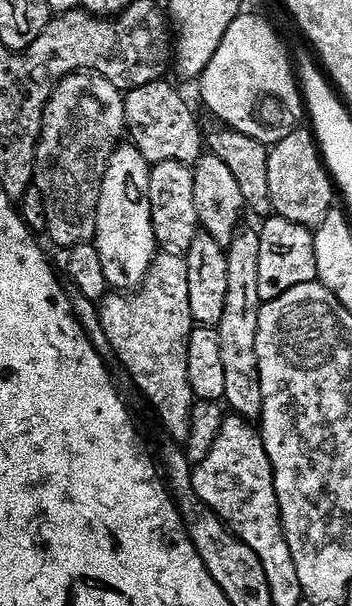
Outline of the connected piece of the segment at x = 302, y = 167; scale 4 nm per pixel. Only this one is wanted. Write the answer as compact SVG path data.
M294 129L282 136L282 140L271 143L268 146L266 172L270 183L272 214L275 217L294 220L294 224L309 228L318 227L322 220L326 220L329 210L334 206L334 181L321 157L320 147L311 129Z

